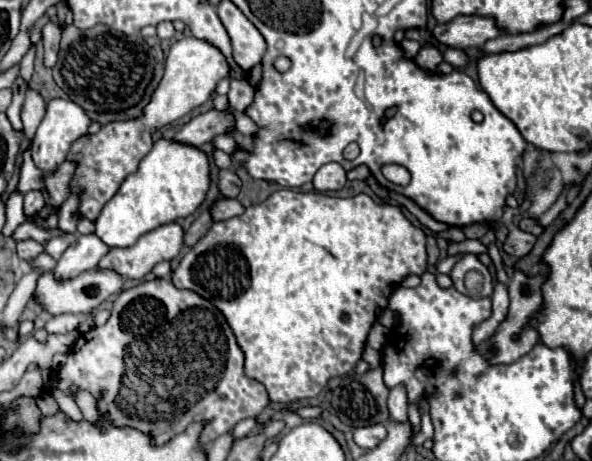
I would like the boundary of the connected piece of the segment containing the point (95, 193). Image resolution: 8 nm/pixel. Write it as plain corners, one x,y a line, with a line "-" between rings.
193,36
177,40
165,58
163,78
139,118
107,122
97,134
85,134
73,142
67,162
75,162
77,168
69,186
71,194
79,198
79,214
83,218
95,220
101,214
105,202
117,192
121,182
137,170
143,156
151,150
153,132
205,104
215,92
217,82
227,74
229,66
215,46

